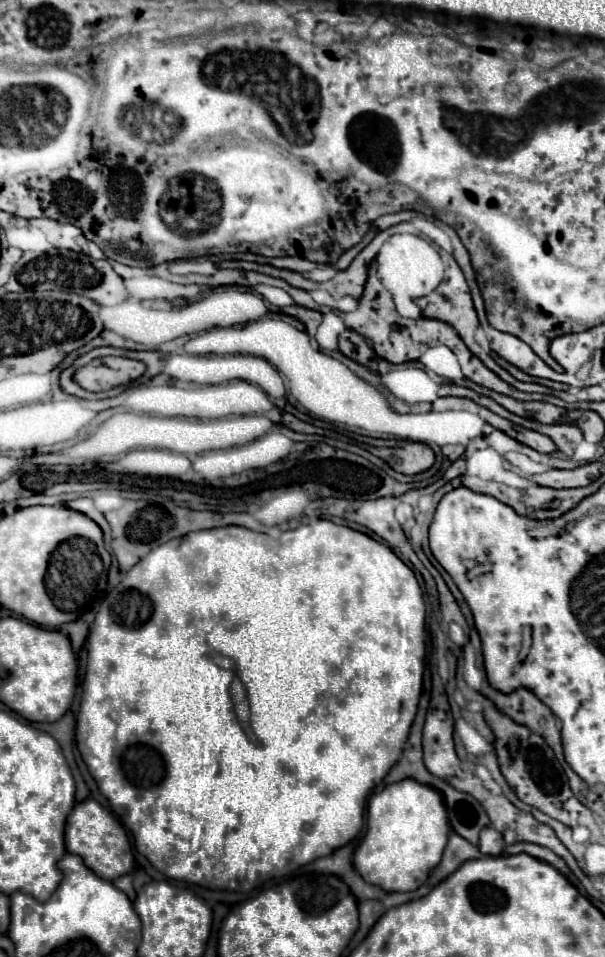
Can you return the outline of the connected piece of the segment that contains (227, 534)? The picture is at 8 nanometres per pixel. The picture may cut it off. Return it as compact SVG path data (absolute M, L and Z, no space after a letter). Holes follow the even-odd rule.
M316 519L316 521L310 521L308 525L300 525L298 529L282 531L280 537L270 537L266 533L256 533L252 529L236 527L236 525L206 529L206 531L192 531L184 537L176 537L176 539L170 539L168 543L162 543L160 547L152 549L146 557L142 557L126 573L122 583L106 595L92 623L100 627L90 629L88 667L86 667L82 703L80 703L78 723L76 723L80 755L84 763L88 765L92 777L96 779L102 795L110 801L112 811L120 817L124 827L134 835L136 849L158 871L162 871L170 879L196 883L208 889L230 889L230 891L250 893L258 889L264 881L284 877L296 871L296 867L302 867L304 863L326 857L338 847L352 841L360 833L365 822L365 809L369 795L384 779L384 773L388 773L388 769L400 757L402 747L410 733L410 725L418 709L418 699L422 693L424 653L426 653L426 645L424 645L426 607L424 607L424 599L416 599L416 595L422 595L422 591L414 577L414 571L404 561L400 561L398 555L388 545L374 541L366 533L354 531L346 525L336 525L326 519ZM204 649L210 649L212 657L220 654L234 661L236 673L242 673L242 683L246 687L248 699L254 699L254 731L262 731L262 733L268 731L266 737L264 735L258 737L258 743L252 743L246 739L244 745L230 747L228 751L230 761L226 761L226 755L224 755L226 753L224 739L218 733L212 733L214 729L212 719L206 719L204 715L200 717L188 703L190 701L188 697L192 695L192 677L188 675L190 657L204 653Z

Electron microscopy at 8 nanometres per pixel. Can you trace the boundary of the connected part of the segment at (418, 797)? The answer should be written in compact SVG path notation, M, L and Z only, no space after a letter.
M402 779L386 785L368 803L368 831L354 853L354 867L364 881L386 891L416 891L440 863L448 843L448 813L438 789Z

